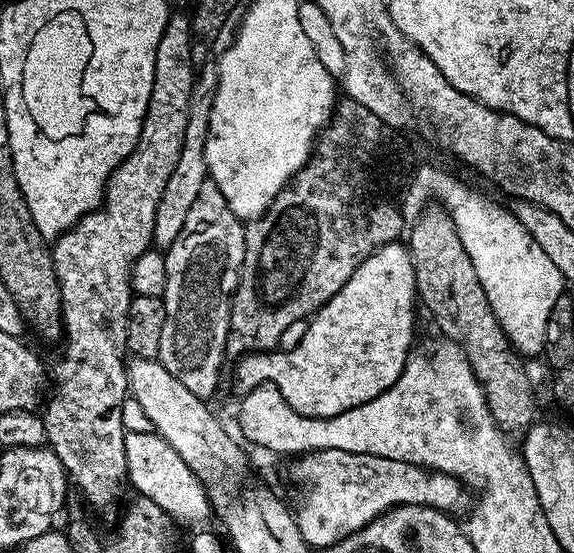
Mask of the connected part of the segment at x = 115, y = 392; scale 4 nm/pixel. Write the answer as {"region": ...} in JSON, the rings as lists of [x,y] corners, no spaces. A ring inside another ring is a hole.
{"region":[[[168,16],[167,26],[161,35],[161,43],[157,43],[157,59],[153,67],[153,91],[149,95],[149,107],[141,127],[139,142],[133,147],[133,151],[124,159],[117,168],[111,172],[110,179],[107,180],[107,187],[103,190],[103,203],[99,208],[91,213],[85,214],[66,233],[54,238],[51,258],[57,271],[57,279],[61,289],[61,303],[63,304],[63,332],[65,342],[67,341],[67,357],[63,357],[55,365],[55,389],[59,394],[51,397],[47,401],[47,410],[41,413],[44,431],[46,433],[46,444],[55,452],[57,459],[61,459],[63,470],[67,472],[68,478],[79,487],[80,491],[92,501],[99,509],[107,509],[119,497],[119,492],[123,489],[123,481],[128,480],[127,460],[125,459],[125,443],[123,442],[125,430],[122,425],[122,403],[129,397],[129,386],[127,381],[127,364],[123,359],[123,353],[128,352],[127,347],[127,312],[131,302],[133,292],[131,287],[131,269],[137,263],[138,257],[142,253],[152,248],[155,235],[154,223],[157,219],[157,203],[161,203],[161,191],[165,191],[165,183],[169,183],[169,175],[173,175],[173,167],[177,167],[177,159],[181,155],[181,143],[185,143],[185,127],[188,126],[190,117],[190,97],[193,95],[197,84],[197,74],[195,75],[195,53],[191,50],[193,46],[193,34],[191,31],[190,16],[175,17]]]}

